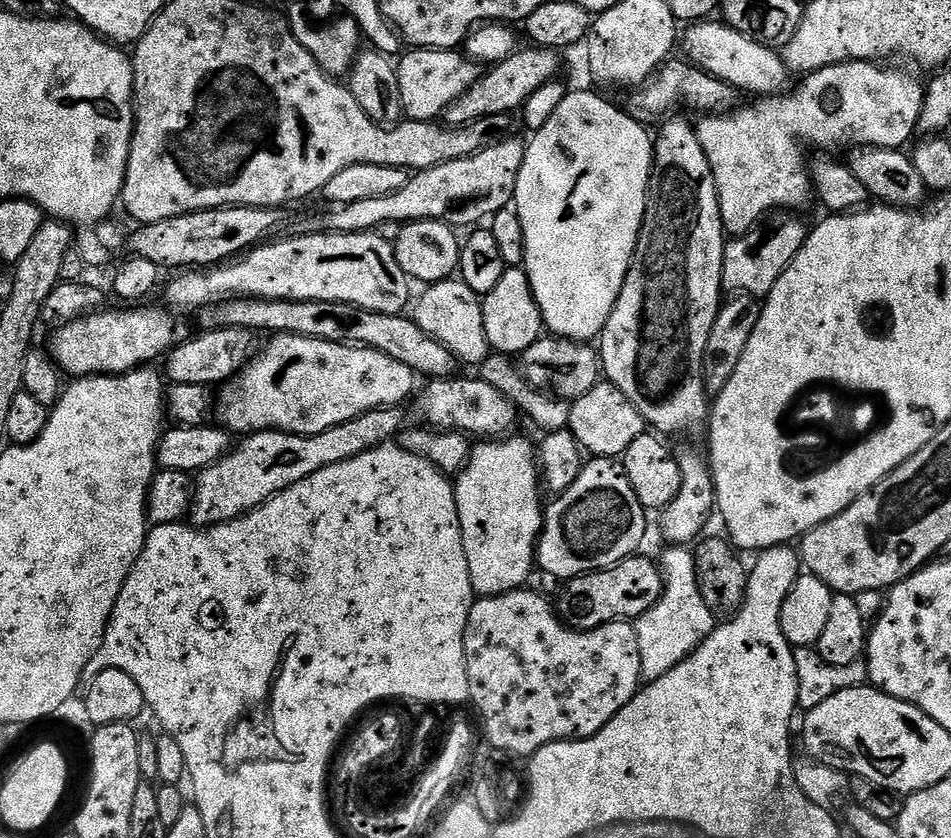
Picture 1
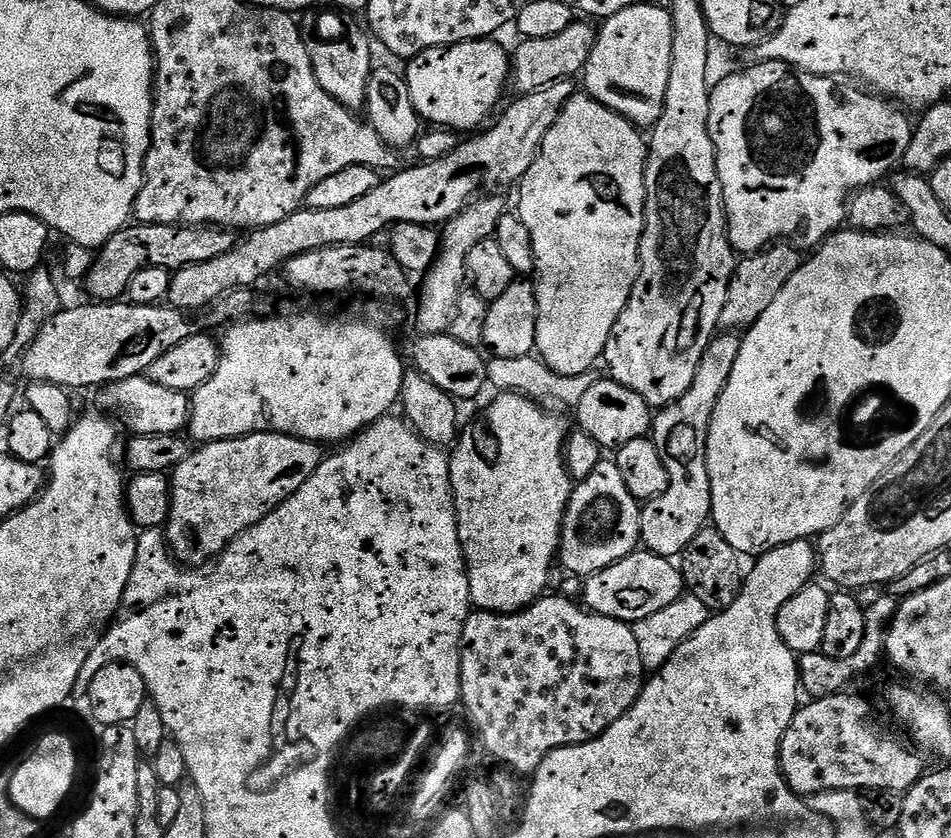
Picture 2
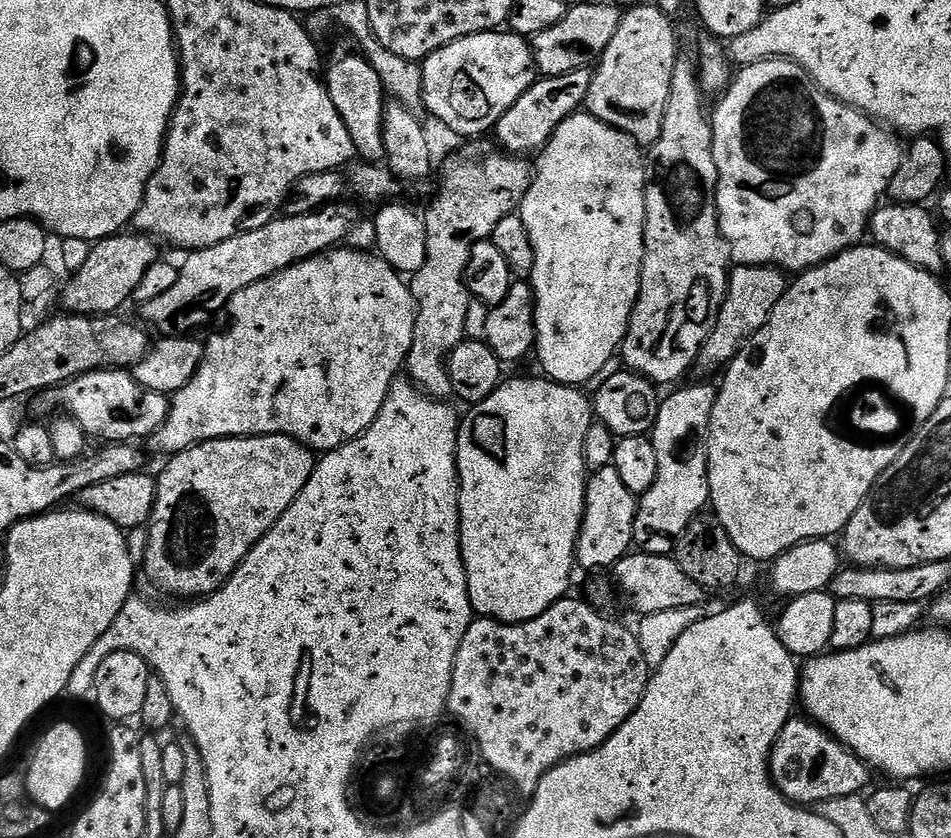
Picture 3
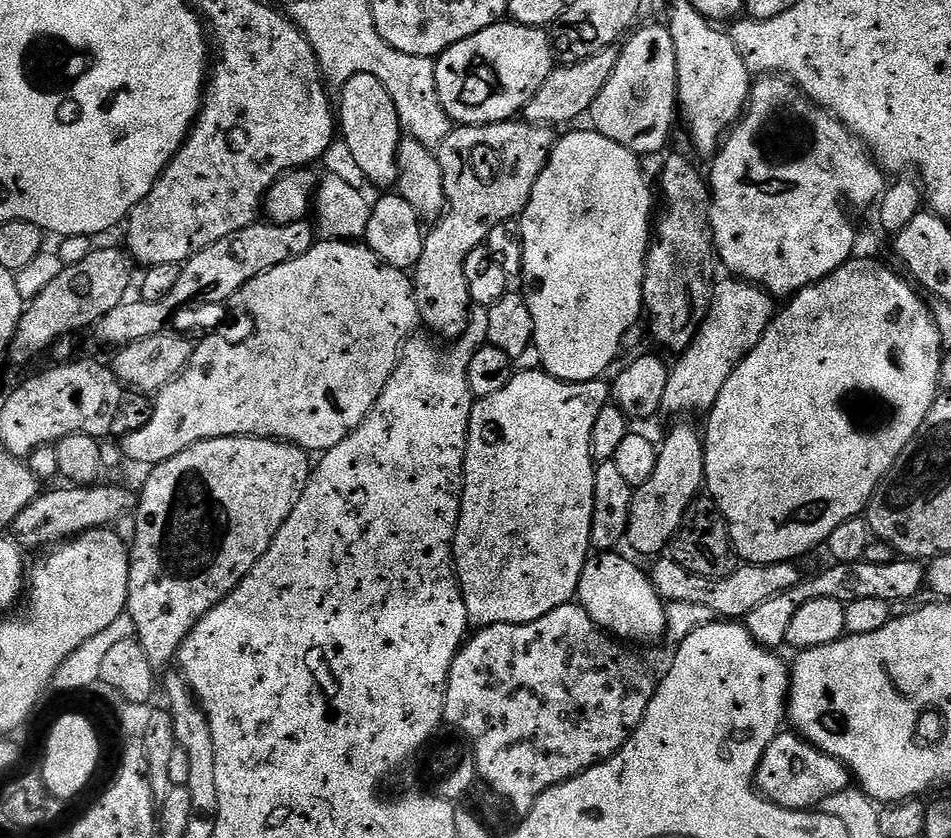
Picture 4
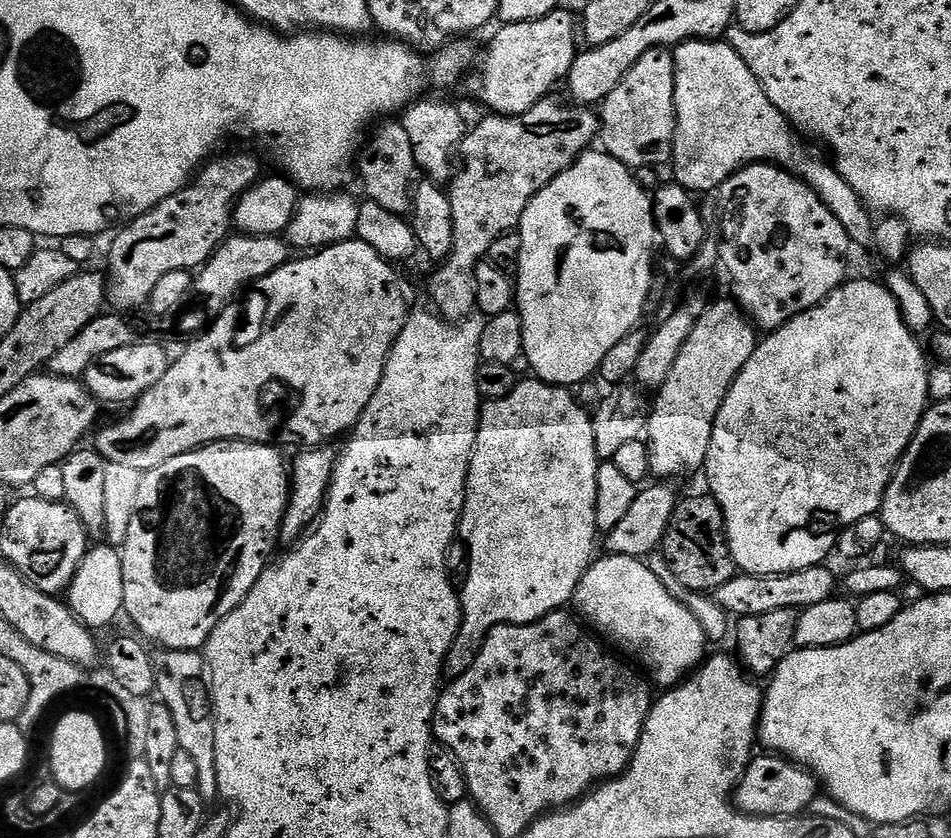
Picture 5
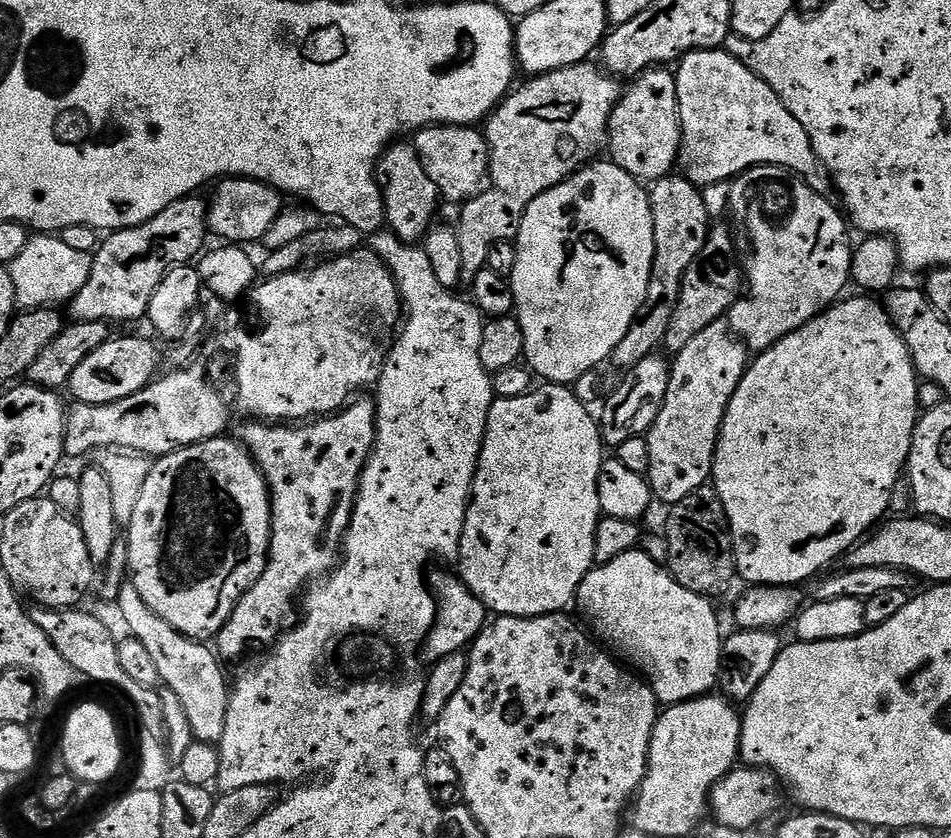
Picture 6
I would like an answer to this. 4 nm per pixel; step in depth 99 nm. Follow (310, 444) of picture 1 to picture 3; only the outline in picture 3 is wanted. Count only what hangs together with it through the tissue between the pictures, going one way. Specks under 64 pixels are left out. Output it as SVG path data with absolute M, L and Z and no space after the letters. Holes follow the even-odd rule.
M234 436L231 440L207 440L204 444L195 444L193 448L187 448L185 452L177 452L172 460L164 468L164 473L159 473L156 481L156 502L152 511L152 519L146 525L148 544L148 580L160 592L168 596L181 596L184 602L192 602L197 598L211 596L235 574L236 567L244 562L246 554L250 554L252 547L258 543L264 535L286 514L286 510L302 494L310 474L316 468L317 457L313 449L304 447L298 440L292 440L288 436Z

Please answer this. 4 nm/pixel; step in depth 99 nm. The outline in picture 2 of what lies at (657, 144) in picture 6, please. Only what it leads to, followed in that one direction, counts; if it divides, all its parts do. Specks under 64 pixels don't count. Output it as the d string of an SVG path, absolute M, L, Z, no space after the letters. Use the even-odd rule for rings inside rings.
M630 6L599 25L594 50L582 73L583 91L641 130L655 128L662 118L670 58L674 54L674 26L668 8Z

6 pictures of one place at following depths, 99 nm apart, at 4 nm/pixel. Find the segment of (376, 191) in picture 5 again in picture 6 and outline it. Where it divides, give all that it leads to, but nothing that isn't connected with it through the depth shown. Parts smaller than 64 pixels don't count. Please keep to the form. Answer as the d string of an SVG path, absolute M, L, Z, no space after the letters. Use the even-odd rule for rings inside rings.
M393 142L384 149L384 153L376 163L376 181L384 192L387 227L399 240L420 242L427 236L428 229L433 227L437 219L436 211L439 210L440 204L442 205L442 197L438 186L434 186L426 170L422 170L422 162L418 158L415 147L411 143L399 143Z

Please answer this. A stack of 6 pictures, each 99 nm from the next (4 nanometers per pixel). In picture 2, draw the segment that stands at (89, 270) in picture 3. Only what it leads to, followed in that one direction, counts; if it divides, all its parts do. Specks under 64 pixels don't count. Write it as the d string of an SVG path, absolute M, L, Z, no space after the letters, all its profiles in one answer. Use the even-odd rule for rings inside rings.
M136 224L125 226L119 232L114 233L103 248L95 253L94 263L86 281L86 287L93 301L96 302L116 302L127 293L130 286L130 278L138 274L138 270L149 268L150 266L162 266L163 268L177 269L186 266L194 266L198 262L210 262L210 258L220 258L234 248L238 242L238 236L233 229L215 224L203 226L181 226L179 224Z

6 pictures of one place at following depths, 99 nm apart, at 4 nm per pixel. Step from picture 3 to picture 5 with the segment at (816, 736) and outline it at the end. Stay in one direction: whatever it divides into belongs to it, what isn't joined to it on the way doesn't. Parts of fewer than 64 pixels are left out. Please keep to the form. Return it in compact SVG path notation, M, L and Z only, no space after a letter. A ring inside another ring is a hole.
M779 754L753 755L736 786L734 803L750 816L802 816L818 795L818 781L802 764Z

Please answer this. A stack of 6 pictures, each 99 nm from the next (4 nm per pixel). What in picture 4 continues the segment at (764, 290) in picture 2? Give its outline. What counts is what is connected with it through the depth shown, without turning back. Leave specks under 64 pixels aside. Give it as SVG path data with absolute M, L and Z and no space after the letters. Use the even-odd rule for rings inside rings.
M739 278L727 279L715 281L712 304L706 318L689 348L679 353L677 360L680 361L671 365L662 409L676 416L672 418L683 417L680 416L683 412L707 414L712 411L718 394L722 394L722 386L726 386L726 378L730 378L730 374L734 374L738 365L748 357L750 350L758 346L762 334L766 334L772 317L778 311L777 301L757 284Z

